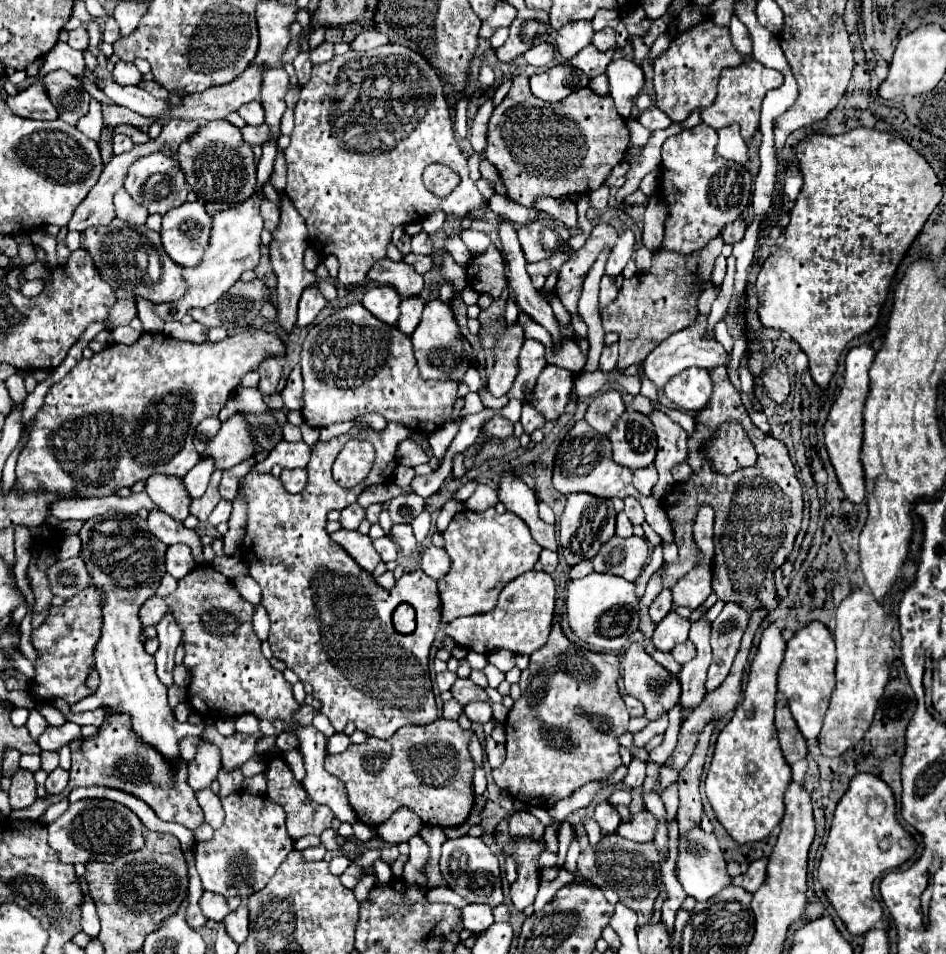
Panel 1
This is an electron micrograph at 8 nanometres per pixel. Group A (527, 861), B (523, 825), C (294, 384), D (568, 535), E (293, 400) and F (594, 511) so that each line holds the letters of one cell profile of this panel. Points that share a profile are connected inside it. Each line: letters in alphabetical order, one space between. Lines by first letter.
A
B
C E
D F

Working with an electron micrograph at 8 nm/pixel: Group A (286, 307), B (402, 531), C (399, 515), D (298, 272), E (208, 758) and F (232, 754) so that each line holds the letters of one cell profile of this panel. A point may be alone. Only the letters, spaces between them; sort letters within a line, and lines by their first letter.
A D
B
C
E
F

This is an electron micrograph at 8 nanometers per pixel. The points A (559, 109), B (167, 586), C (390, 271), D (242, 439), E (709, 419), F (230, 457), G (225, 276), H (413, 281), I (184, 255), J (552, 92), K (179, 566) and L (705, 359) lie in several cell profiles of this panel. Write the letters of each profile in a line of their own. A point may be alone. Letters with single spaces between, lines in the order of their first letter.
A
B
C H
D F
E
G
I
J
K
L

